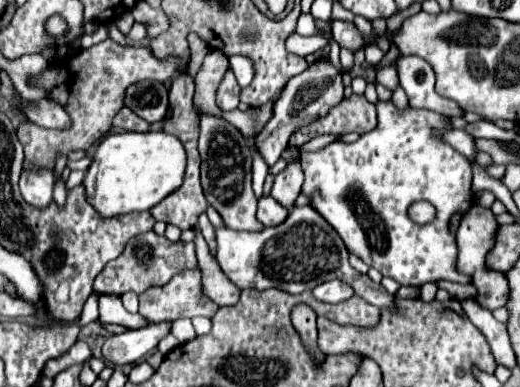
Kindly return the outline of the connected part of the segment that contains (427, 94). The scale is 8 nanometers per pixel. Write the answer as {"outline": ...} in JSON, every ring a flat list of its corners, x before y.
{"outline":[[399,57,397,61,399,81,409,97,411,107,435,109,447,117,463,117,465,111,451,99,441,97,435,91,435,73,431,65,419,57]]}

